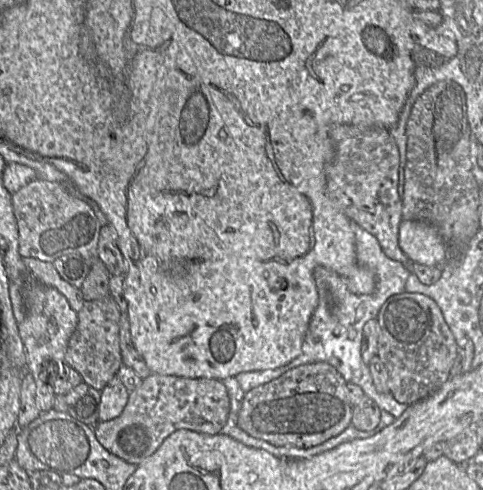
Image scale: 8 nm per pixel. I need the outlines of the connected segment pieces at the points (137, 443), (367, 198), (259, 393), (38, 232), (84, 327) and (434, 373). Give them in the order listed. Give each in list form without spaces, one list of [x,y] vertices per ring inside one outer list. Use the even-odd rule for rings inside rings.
[[[151,374],[129,393],[121,414],[108,421],[98,421],[93,427],[97,440],[113,455],[139,466],[149,458],[170,434],[178,429],[189,429],[203,434],[218,434],[229,413],[229,396],[219,379],[186,378],[172,375]]]
[[[337,124],[331,127],[330,138],[335,147],[335,156],[326,167],[330,198],[351,222],[377,238],[389,258],[409,267],[411,262],[399,246],[399,226],[403,220],[398,191],[399,152],[390,130]]]
[[[326,362],[291,368],[278,378],[244,393],[238,426],[249,435],[277,446],[312,447],[340,434],[351,424],[346,381]]]
[[[35,179],[12,195],[12,205],[19,233],[19,253],[45,262],[53,262],[67,254],[80,254],[88,263],[98,260],[98,241],[101,225],[91,207],[72,196],[53,181]]]
[[[111,296],[84,302],[78,323],[69,339],[65,362],[75,369],[85,384],[101,391],[123,365],[120,348],[121,311]]]
[[[405,291],[395,294],[382,305],[377,320],[377,356],[387,368],[390,394],[399,403],[410,405],[423,400],[450,378],[457,343],[432,298]]]

